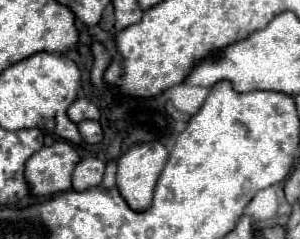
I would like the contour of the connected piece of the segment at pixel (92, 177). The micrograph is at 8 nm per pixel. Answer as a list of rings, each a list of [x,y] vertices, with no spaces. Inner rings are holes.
[[[96,157],[82,159],[72,173],[72,189],[82,193],[82,191],[88,191],[92,187],[98,187],[102,183],[104,169],[106,169],[106,165]]]

